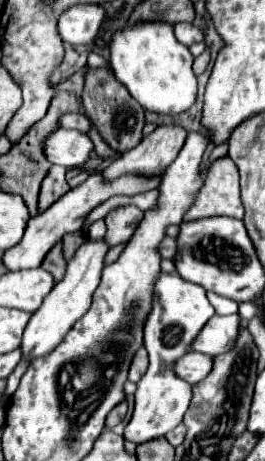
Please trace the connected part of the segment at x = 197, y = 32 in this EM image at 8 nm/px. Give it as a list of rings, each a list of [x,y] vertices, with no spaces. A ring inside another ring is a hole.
[[[175,23],[175,37],[179,39],[179,43],[183,45],[191,45],[191,43],[197,43],[197,41],[203,41],[203,31],[193,25],[193,23]]]

